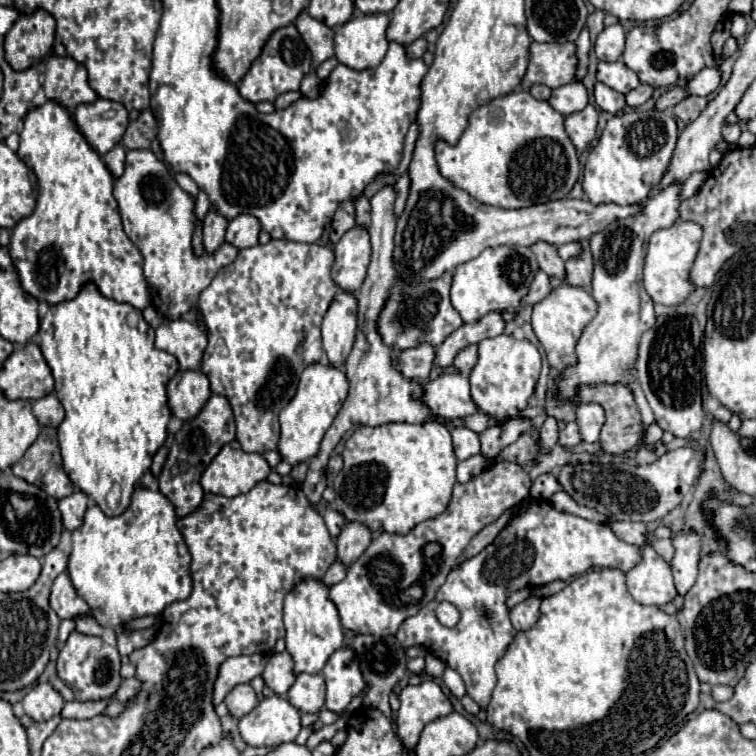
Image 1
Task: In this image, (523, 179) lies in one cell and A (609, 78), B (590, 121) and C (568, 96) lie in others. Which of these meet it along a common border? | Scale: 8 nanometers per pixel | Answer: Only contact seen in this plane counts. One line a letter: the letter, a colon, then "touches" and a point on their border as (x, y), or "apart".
A: apart
B: touches (569, 137)
C: touches (556, 109)

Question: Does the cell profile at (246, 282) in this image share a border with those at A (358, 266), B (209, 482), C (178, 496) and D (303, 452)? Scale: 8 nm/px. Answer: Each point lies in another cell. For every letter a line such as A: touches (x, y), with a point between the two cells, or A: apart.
A: touches (331, 271)
B: touches (246, 451)
C: touches (231, 410)
D: touches (291, 399)

